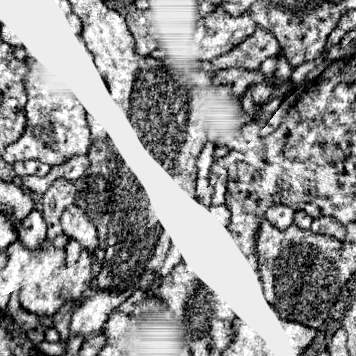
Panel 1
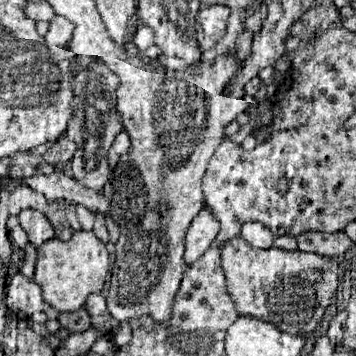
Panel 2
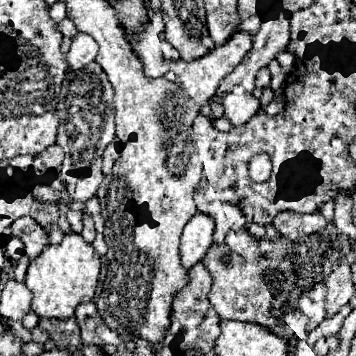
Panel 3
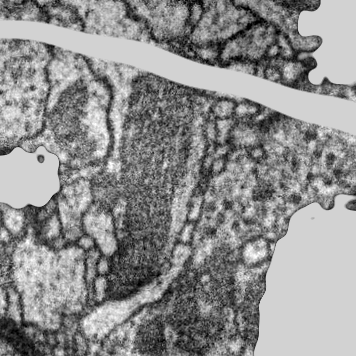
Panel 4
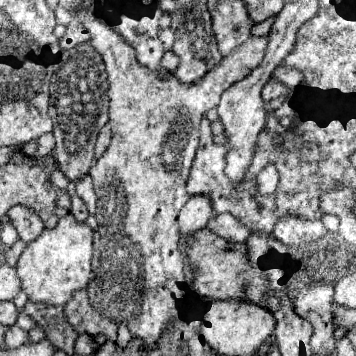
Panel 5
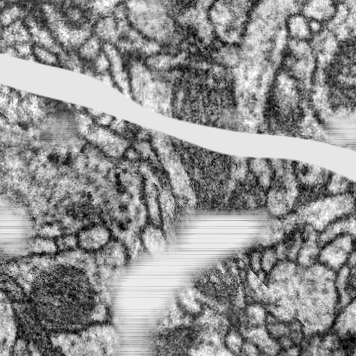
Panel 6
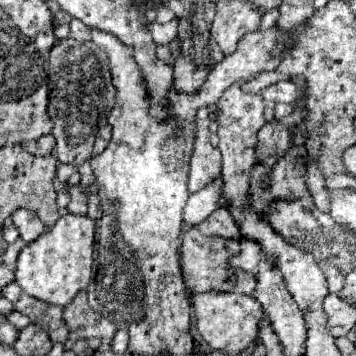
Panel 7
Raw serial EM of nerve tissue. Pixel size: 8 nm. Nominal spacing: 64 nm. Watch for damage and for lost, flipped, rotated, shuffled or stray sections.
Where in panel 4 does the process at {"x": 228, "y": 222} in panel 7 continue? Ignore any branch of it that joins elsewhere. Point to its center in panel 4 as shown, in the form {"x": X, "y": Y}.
{"x": 255, "y": 252}

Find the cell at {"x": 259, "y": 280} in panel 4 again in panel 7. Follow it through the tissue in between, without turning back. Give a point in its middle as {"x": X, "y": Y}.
{"x": 206, "y": 262}

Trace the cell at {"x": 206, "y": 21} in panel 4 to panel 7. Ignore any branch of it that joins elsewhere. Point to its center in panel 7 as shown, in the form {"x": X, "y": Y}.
{"x": 235, "y": 18}

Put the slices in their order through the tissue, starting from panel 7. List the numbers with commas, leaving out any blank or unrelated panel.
7, 5, 3, 2, 6, 1, 4

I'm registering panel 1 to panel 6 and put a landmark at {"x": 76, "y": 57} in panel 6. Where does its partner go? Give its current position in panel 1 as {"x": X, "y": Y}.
{"x": 291, "y": 69}

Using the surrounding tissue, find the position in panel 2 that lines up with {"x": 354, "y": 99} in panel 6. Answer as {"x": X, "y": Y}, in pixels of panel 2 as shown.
{"x": 28, "y": 103}

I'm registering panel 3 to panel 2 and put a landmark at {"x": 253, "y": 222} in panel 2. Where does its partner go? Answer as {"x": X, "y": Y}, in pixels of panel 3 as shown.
{"x": 231, "y": 205}

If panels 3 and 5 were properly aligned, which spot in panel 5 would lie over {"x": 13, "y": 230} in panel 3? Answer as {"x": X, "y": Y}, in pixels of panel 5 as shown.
{"x": 6, "y": 217}

